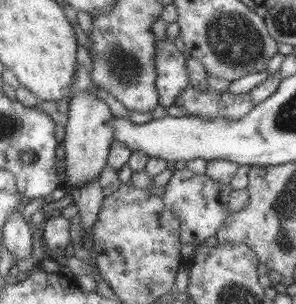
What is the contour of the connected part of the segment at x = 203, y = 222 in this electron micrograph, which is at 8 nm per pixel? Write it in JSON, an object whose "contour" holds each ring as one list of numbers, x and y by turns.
{"contour":[[185,167,173,172,169,183,165,186,164,202,181,220,182,243,200,246,209,237,218,232,232,214,229,202,233,187,229,183,215,181,207,174,201,175]]}

